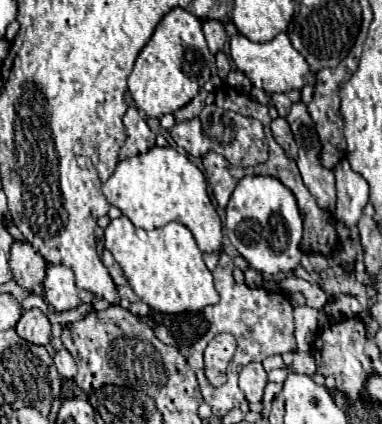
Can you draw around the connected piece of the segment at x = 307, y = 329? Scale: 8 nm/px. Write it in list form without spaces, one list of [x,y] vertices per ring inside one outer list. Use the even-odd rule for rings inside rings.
[[[310,306],[294,308],[294,322],[296,322],[294,334],[298,342],[298,352],[308,352],[318,332],[318,310]]]

